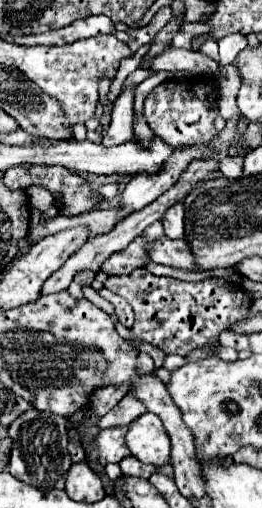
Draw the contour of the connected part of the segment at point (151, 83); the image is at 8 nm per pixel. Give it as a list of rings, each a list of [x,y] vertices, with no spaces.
[[[161,71],[151,75],[142,83],[137,85],[134,91],[134,113],[136,116],[141,116],[143,114],[144,101],[149,92],[151,92],[151,90],[153,90],[155,86],[158,86],[159,84],[172,78],[172,72]]]

